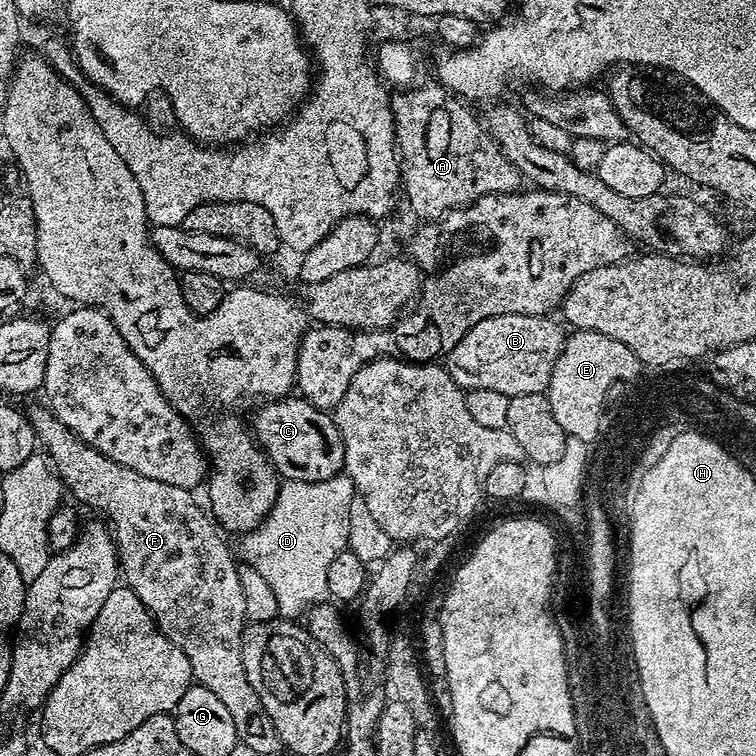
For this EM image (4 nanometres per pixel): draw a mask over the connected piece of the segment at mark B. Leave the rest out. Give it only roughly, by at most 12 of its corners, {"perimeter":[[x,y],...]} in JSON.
{"perimeter":[[482,318],[448,349],[465,390],[547,393],[565,325]]}

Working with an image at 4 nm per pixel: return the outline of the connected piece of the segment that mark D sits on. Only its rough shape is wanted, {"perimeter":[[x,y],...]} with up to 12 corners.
{"perimeter":[[353,480],[285,481],[239,557],[281,619],[329,597]]}

